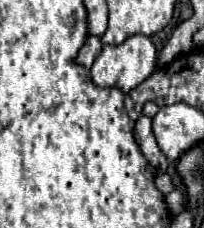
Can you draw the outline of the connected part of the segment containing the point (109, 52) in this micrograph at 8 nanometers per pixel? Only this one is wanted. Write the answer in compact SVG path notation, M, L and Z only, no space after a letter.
M132 35L122 45L104 45L102 53L96 57L90 79L98 87L118 87L124 93L140 85L144 79L148 79L156 69L156 47L146 35Z

